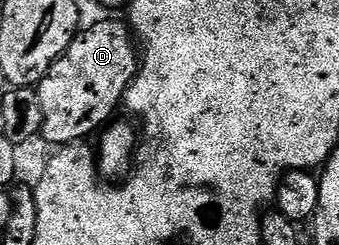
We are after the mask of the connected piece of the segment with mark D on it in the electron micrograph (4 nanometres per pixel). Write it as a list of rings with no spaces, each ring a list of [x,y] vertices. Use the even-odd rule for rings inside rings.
[[[101,20],[87,28],[78,31],[65,53],[36,85],[41,107],[39,136],[52,146],[76,144],[96,133],[97,124],[104,125],[110,119],[108,116],[124,101],[125,91],[137,77],[139,48],[128,23]]]

